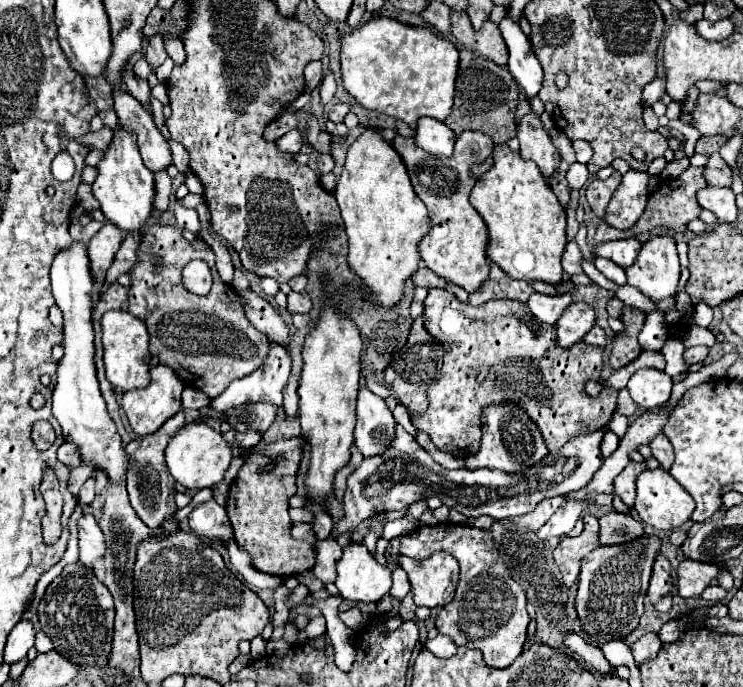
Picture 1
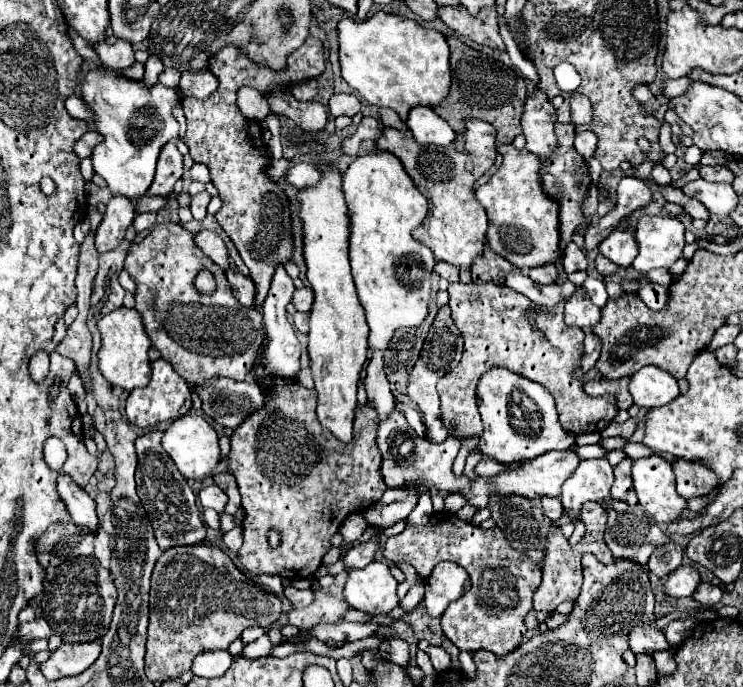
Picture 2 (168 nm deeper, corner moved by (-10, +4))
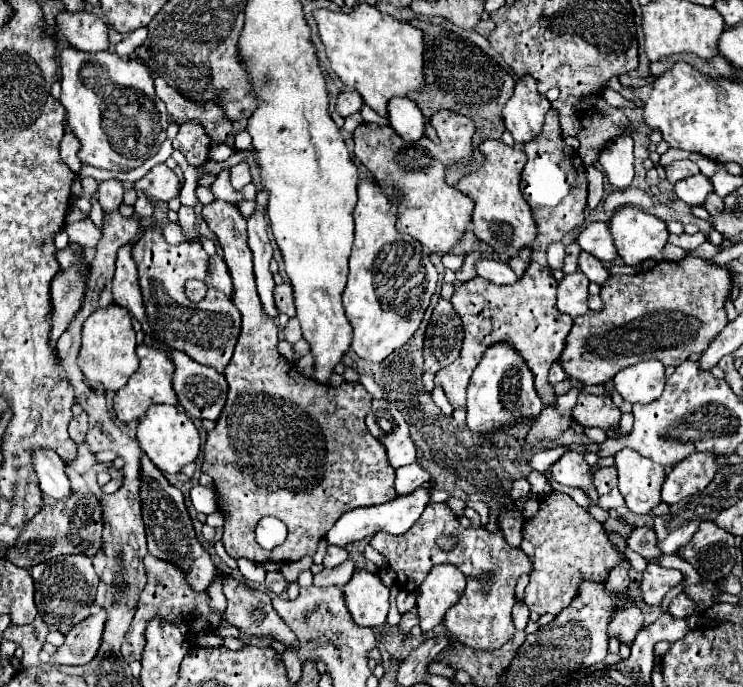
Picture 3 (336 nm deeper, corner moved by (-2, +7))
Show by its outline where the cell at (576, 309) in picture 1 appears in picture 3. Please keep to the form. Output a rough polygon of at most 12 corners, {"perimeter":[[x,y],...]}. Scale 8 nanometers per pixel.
{"perimeter":[[580,271],[558,283],[560,313],[588,311],[586,277]]}

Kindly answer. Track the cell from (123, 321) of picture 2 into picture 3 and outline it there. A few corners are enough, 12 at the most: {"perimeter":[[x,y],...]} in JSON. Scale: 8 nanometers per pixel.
{"perimeter":[[96,309],[78,365],[94,391],[118,391],[138,369],[128,309]]}

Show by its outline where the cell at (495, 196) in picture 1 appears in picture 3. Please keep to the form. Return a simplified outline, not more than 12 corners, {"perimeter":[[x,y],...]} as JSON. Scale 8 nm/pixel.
{"perimeter":[[480,143],[484,163],[458,181],[474,235],[516,255],[536,235],[520,191],[524,151]]}

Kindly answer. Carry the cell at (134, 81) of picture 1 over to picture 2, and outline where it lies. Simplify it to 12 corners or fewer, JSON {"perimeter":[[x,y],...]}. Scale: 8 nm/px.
{"perimeter":[[110,32],[94,46],[102,64],[124,70],[136,62],[132,44]]}

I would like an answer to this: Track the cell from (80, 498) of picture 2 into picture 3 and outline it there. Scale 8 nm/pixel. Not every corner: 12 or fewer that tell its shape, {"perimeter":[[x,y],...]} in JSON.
{"perimeter":[[50,449],[34,453],[40,489],[56,501],[72,489],[66,463]]}

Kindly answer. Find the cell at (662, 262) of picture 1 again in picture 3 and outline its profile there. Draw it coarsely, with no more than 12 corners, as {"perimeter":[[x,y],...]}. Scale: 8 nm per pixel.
{"perimeter":[[624,205],[608,221],[626,265],[664,259],[666,223]]}

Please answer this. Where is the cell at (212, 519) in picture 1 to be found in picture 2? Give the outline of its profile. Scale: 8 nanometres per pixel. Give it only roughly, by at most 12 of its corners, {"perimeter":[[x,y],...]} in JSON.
{"perimeter":[[213,484],[198,496],[204,508],[224,514],[228,496]]}

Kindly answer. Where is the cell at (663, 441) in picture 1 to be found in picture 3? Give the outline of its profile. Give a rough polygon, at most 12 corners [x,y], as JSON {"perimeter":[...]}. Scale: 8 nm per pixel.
{"perimeter":[[694,453],[668,473],[662,501],[700,493],[724,465],[714,453]]}

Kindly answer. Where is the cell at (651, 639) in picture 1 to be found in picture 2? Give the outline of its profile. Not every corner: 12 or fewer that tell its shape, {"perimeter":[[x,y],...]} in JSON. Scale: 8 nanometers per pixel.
{"perimeter":[[648,624],[630,632],[634,654],[666,650],[664,634]]}

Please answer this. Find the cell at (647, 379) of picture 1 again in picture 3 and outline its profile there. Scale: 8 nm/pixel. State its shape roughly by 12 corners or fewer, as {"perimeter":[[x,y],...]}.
{"perimeter":[[660,361],[626,367],[612,379],[628,403],[650,403],[662,395]]}

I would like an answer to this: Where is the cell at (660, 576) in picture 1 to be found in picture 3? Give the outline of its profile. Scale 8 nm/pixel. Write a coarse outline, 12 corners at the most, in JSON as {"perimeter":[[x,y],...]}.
{"perimeter":[[632,529],[626,545],[644,559],[660,557],[654,529]]}

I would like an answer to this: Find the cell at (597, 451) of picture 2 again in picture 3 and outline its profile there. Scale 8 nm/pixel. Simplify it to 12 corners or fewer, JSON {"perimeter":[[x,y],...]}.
{"perimeter":[[564,447],[544,449],[528,459],[528,465],[540,473],[546,473]]}

